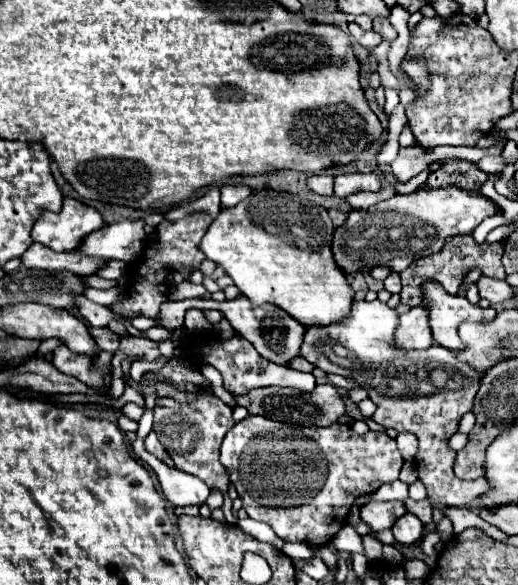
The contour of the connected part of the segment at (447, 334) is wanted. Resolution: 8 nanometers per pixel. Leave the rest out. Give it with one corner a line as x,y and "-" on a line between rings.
424,284
424,304
430,308
430,326
434,342
448,350
464,350
466,344
458,336
460,322
486,322
496,316
494,308
470,304
466,296
450,296
440,284

